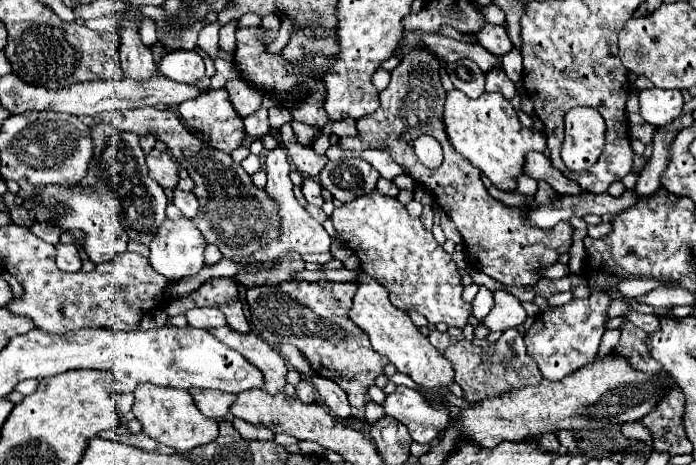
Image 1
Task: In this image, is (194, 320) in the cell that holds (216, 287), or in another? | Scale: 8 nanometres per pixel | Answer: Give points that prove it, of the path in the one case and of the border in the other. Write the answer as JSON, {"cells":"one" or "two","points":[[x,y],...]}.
{"cells":"two","points":[[185,315],[189,310],[192,310],[196,307],[220,308],[221,312],[223,312],[223,314],[225,314],[226,316],[227,325]]}

